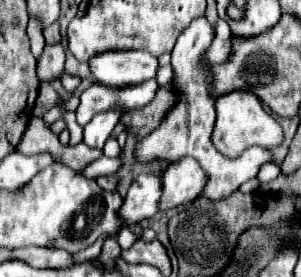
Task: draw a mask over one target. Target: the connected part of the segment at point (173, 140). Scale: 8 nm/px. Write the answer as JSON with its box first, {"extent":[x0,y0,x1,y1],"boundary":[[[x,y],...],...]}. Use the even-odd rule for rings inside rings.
{"extent":[135,17,271,201],"boundary":[[[199,17],[191,21],[191,25],[179,35],[175,49],[171,51],[171,67],[173,67],[173,89],[177,93],[175,105],[167,111],[167,115],[161,119],[161,123],[135,145],[135,161],[141,165],[147,165],[157,159],[165,159],[169,163],[177,163],[183,157],[193,157],[199,161],[201,169],[207,175],[207,183],[199,197],[219,201],[223,197],[229,197],[233,191],[241,187],[241,183],[253,179],[259,171],[259,167],[267,161],[271,161],[271,153],[259,146],[253,146],[243,152],[236,159],[223,157],[211,143],[211,131],[215,125],[215,101],[217,95],[213,93],[213,71],[211,63],[205,61],[205,53],[213,41],[213,29],[207,23],[205,17]]]}

